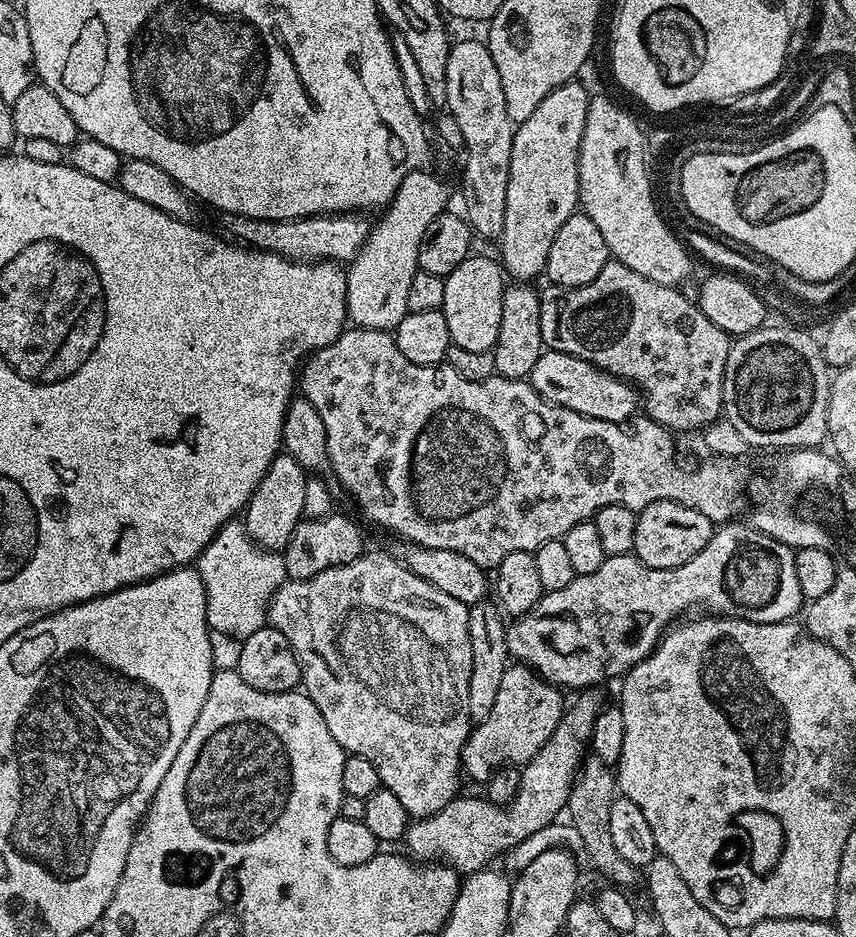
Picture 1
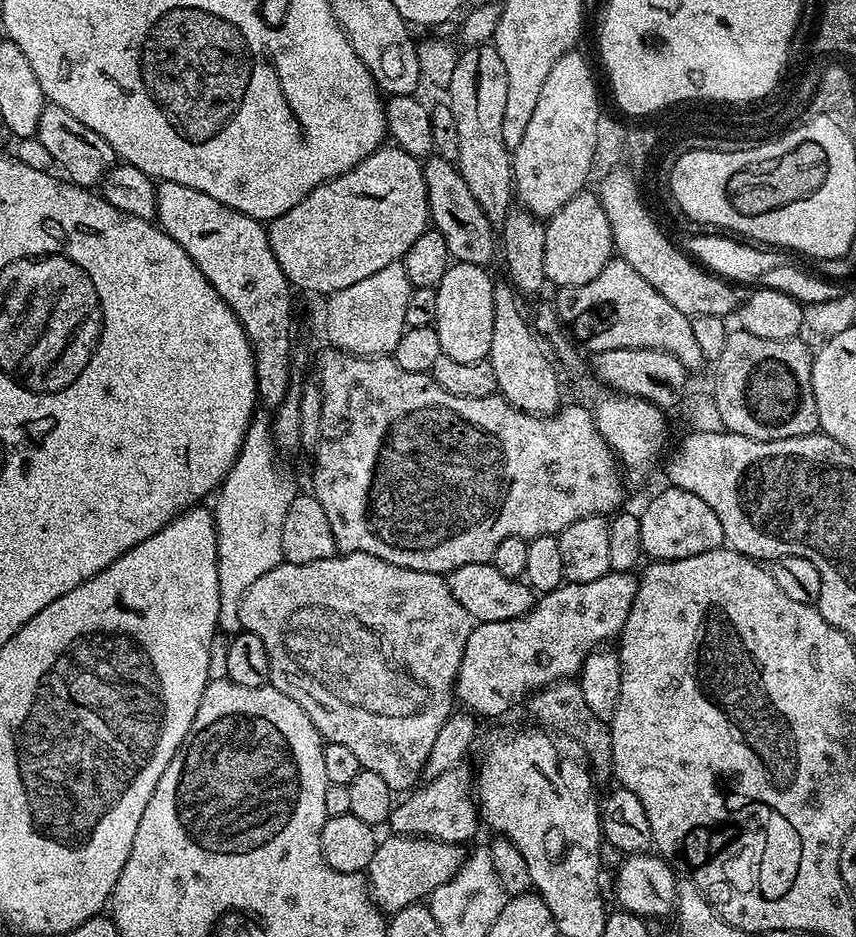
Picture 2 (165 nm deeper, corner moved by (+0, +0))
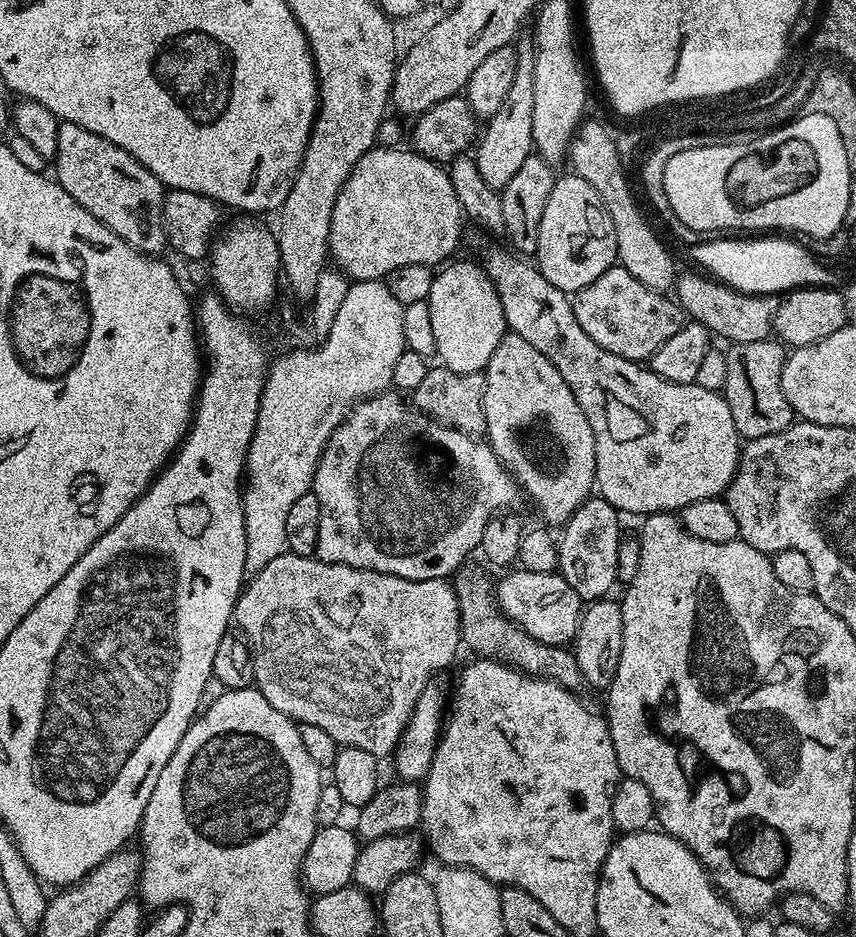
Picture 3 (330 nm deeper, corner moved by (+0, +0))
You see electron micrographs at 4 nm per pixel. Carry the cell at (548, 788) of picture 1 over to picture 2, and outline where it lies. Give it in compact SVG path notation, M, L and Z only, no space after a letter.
M388 834L381 839L366 869L368 887L376 907L385 914L401 912L406 906L431 897L442 882L450 882L464 864L465 849L458 844L434 840L427 836Z

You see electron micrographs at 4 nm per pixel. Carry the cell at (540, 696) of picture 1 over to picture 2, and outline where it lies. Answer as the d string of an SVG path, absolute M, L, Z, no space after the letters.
M460 765L457 768L446 770L446 774L442 774L438 778L427 781L423 786L417 787L415 790L409 791L403 797L404 800L395 805L392 813L388 816L387 827L393 833L401 836L427 836L434 840L442 842L450 842L451 844L463 845L466 841L472 839L480 827L479 809L472 801L472 789L474 786L473 773L469 772L467 765Z

